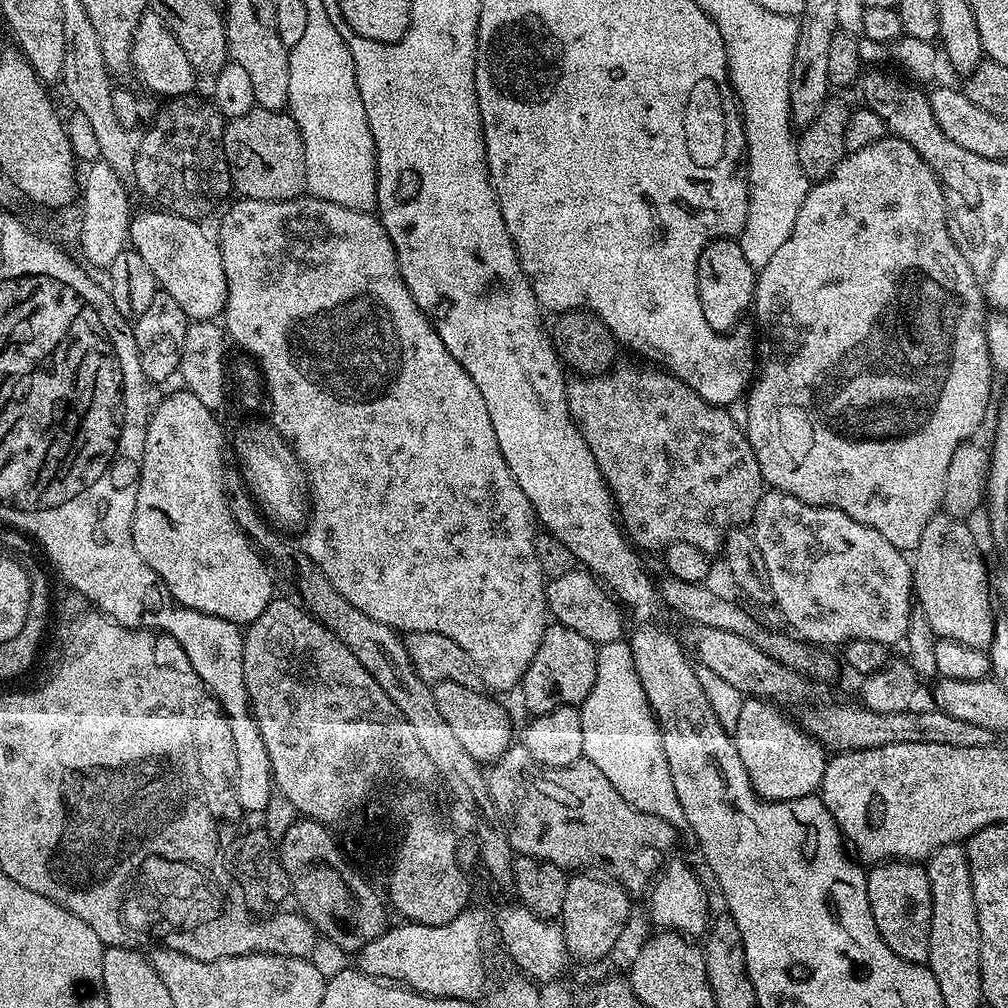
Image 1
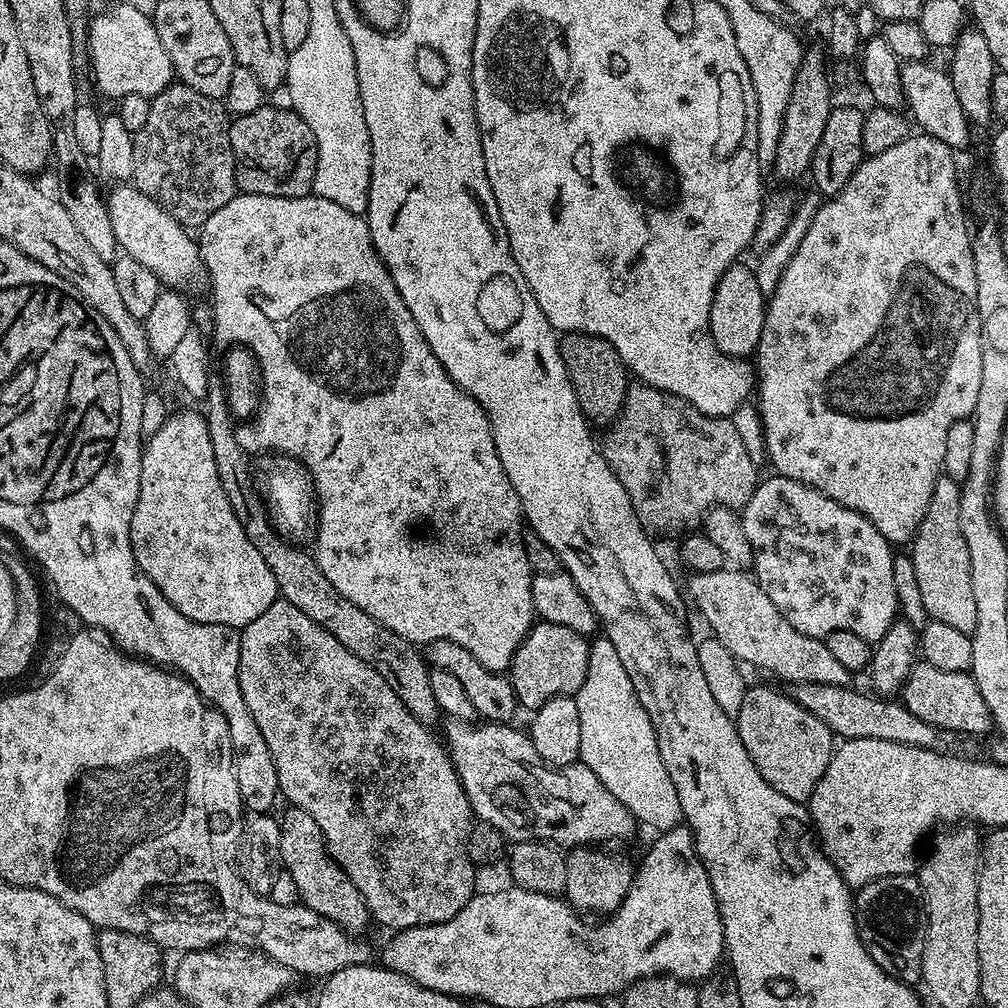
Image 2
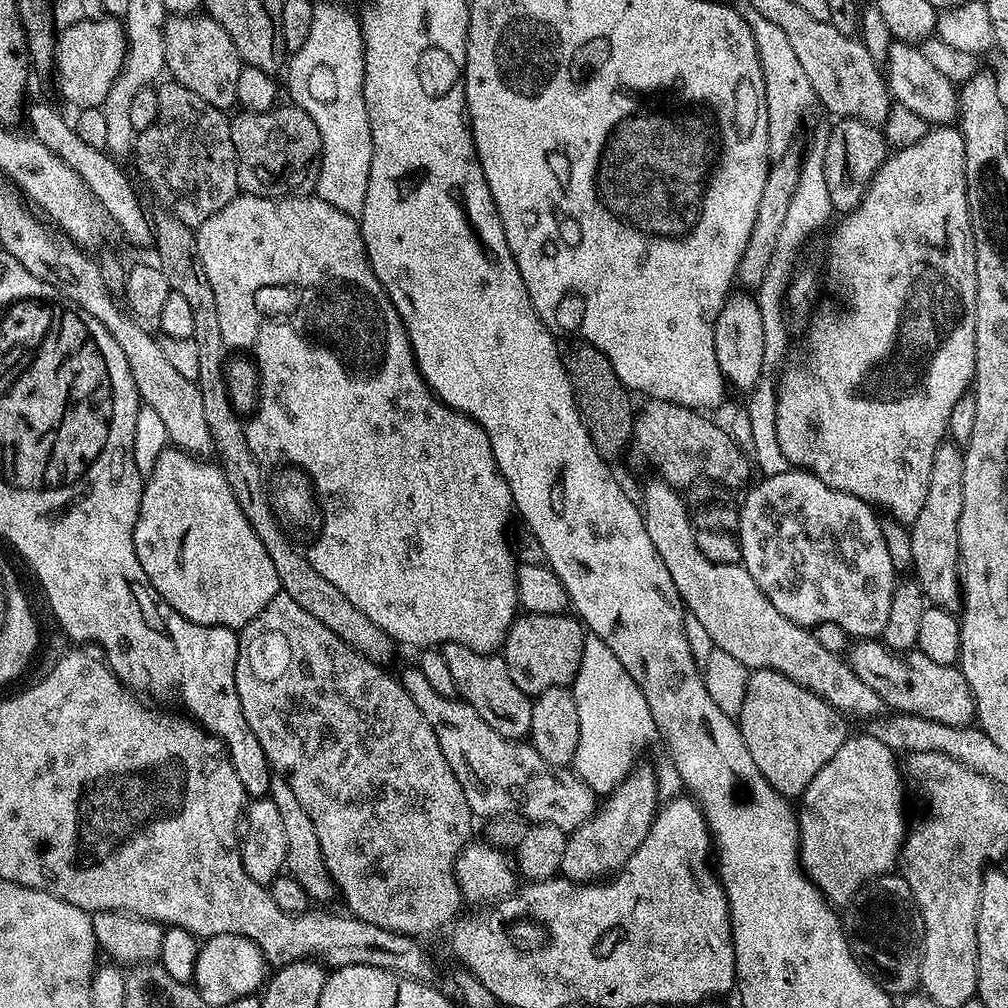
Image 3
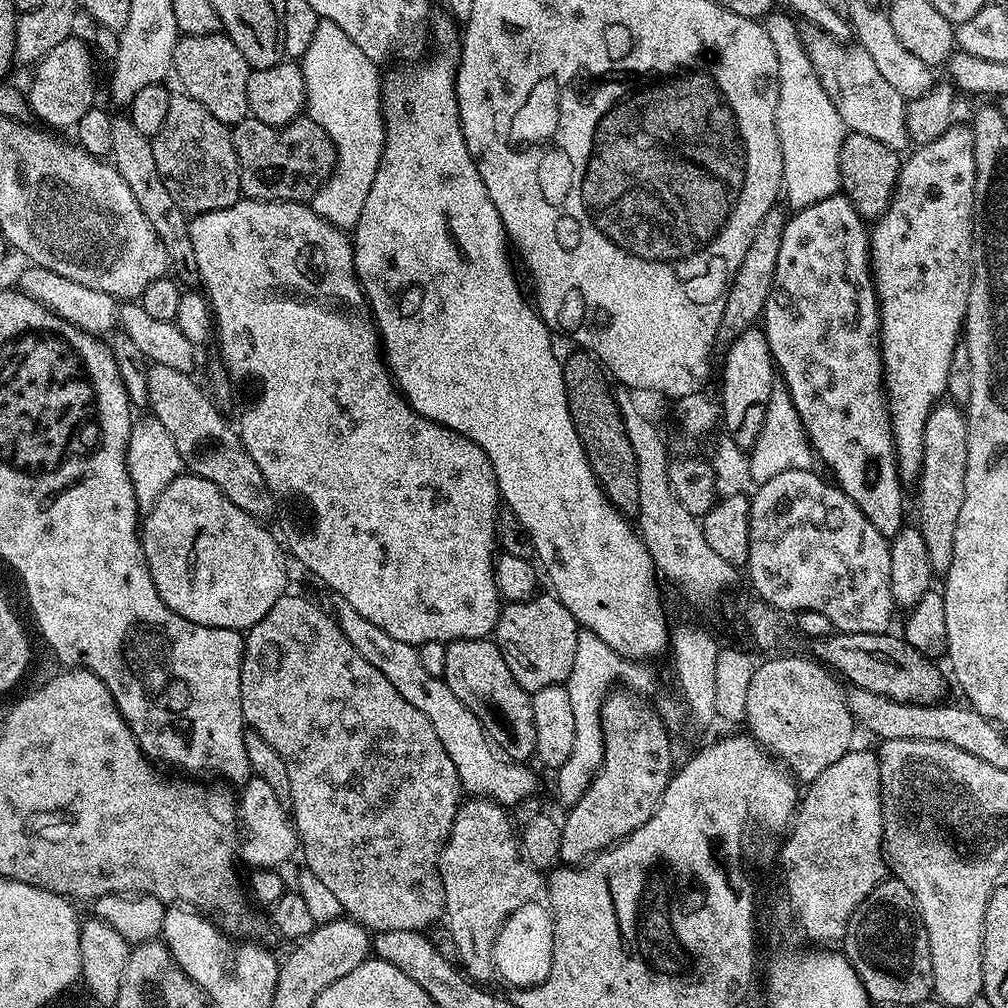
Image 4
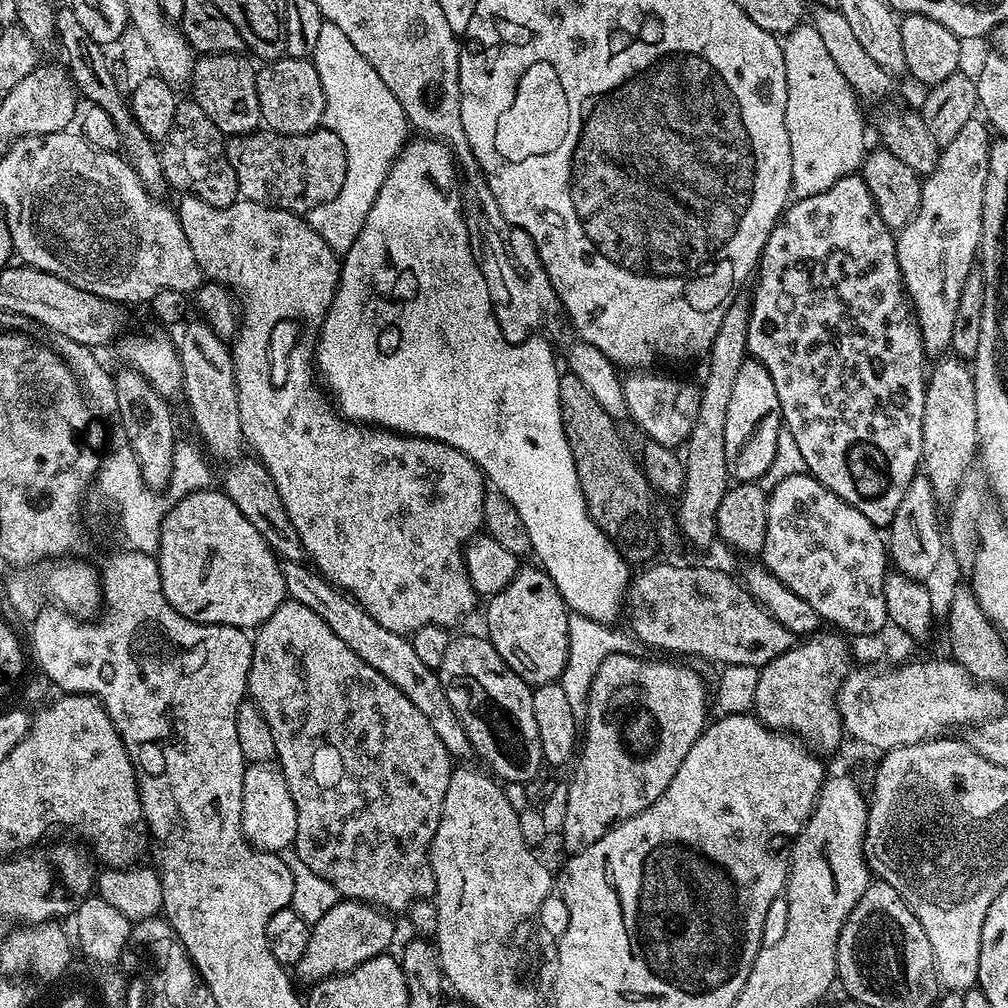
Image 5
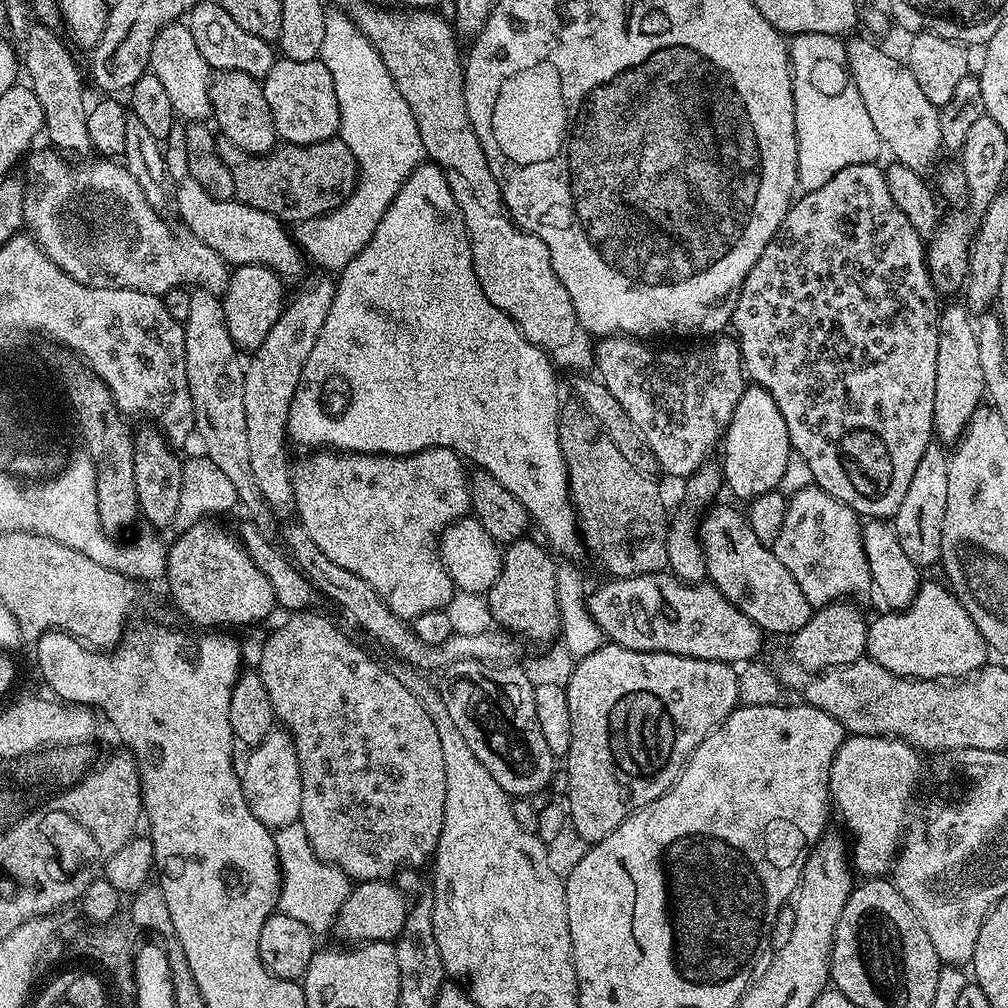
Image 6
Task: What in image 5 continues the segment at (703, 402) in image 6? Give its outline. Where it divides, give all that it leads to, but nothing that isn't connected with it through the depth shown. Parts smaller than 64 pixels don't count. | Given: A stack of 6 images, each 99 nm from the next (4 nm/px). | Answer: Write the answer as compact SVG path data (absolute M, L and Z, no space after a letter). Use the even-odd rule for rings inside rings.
M632 370L623 377L624 393L631 423L636 423L644 431L647 439L658 442L667 448L679 449L687 441L690 430L698 418L700 405L700 388L688 380L679 380L676 376L663 376L660 370Z

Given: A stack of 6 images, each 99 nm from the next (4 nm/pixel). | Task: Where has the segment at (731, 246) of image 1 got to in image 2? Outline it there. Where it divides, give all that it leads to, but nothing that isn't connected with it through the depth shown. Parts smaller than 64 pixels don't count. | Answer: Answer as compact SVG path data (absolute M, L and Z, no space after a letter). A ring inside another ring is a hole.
M737 262L720 275L714 302L710 306L710 334L722 354L748 358L756 351L764 329L766 294L758 286L758 278L751 267Z

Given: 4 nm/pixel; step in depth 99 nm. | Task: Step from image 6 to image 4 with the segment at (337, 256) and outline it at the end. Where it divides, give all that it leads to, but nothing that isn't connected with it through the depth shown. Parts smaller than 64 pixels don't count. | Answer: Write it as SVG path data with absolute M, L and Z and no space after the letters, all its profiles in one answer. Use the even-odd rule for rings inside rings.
M322 20L318 22L318 31L314 34L306 54L299 57L302 78L306 86L307 119L318 122L326 134L330 134L330 142L334 142L336 165L330 178L312 195L310 207L314 214L326 218L336 228L352 230L356 228L358 218L362 218L362 206L366 206L366 194L370 194L370 186L374 186L374 174L378 174L378 166L384 153L384 106L382 103L381 69L334 22Z

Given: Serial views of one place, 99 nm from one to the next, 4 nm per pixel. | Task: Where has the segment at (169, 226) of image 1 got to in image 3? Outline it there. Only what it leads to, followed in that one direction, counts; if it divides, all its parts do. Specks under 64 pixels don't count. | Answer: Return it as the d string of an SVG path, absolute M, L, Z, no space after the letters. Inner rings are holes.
M36 100L27 105L26 108L26 124L30 127L30 135L38 142L42 142L42 146L46 146L55 156L62 162L66 162L66 166L70 166L70 170L74 170L74 174L78 174L86 182L86 186L94 194L94 198L98 198L98 202L108 211L111 223L120 227L120 232L132 244L148 244L153 243L152 238L152 221L149 213L144 213L142 205L136 201L136 192L132 189L130 181L124 177L123 172L116 164L117 161L105 149L89 146L87 142L82 142L82 138L78 138L75 127L71 123L64 121L64 116L52 104L47 104L44 100Z

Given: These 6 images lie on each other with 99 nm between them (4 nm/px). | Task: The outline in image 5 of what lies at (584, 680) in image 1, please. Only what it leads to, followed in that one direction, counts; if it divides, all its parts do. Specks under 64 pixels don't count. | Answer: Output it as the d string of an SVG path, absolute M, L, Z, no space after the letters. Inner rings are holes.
M539 566L517 567L516 577L487 601L488 640L502 654L502 662L518 674L527 684L555 684L562 670L566 670L566 658L570 654L570 609L564 603L558 586Z

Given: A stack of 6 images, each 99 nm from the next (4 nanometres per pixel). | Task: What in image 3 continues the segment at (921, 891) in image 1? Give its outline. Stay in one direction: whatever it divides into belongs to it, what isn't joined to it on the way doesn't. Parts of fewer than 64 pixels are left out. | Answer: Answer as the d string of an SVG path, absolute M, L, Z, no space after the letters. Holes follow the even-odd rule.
M885 874L868 881L843 909L842 923L852 953L866 965L867 971L885 992L912 994L920 988L924 923L920 907L903 876Z

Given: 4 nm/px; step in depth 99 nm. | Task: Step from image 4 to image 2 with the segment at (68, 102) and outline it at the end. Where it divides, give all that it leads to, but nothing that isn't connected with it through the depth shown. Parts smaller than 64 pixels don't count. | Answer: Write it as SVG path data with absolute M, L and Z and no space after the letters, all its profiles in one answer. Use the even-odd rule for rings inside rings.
M120 4L101 16L91 17L86 47L92 59L92 80L104 96L142 94L151 98L174 82L170 54L166 54L166 46L158 38L151 15L132 4Z

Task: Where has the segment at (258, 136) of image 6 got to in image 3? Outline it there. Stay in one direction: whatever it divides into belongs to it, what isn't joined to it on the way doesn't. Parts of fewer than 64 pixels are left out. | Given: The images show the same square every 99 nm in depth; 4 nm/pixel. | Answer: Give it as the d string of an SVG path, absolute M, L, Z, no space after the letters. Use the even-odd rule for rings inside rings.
M207 14L191 16L169 15L164 22L164 67L167 75L186 90L194 90L198 98L210 102L210 106L232 110L237 107L236 91L242 61L230 34L218 26Z

